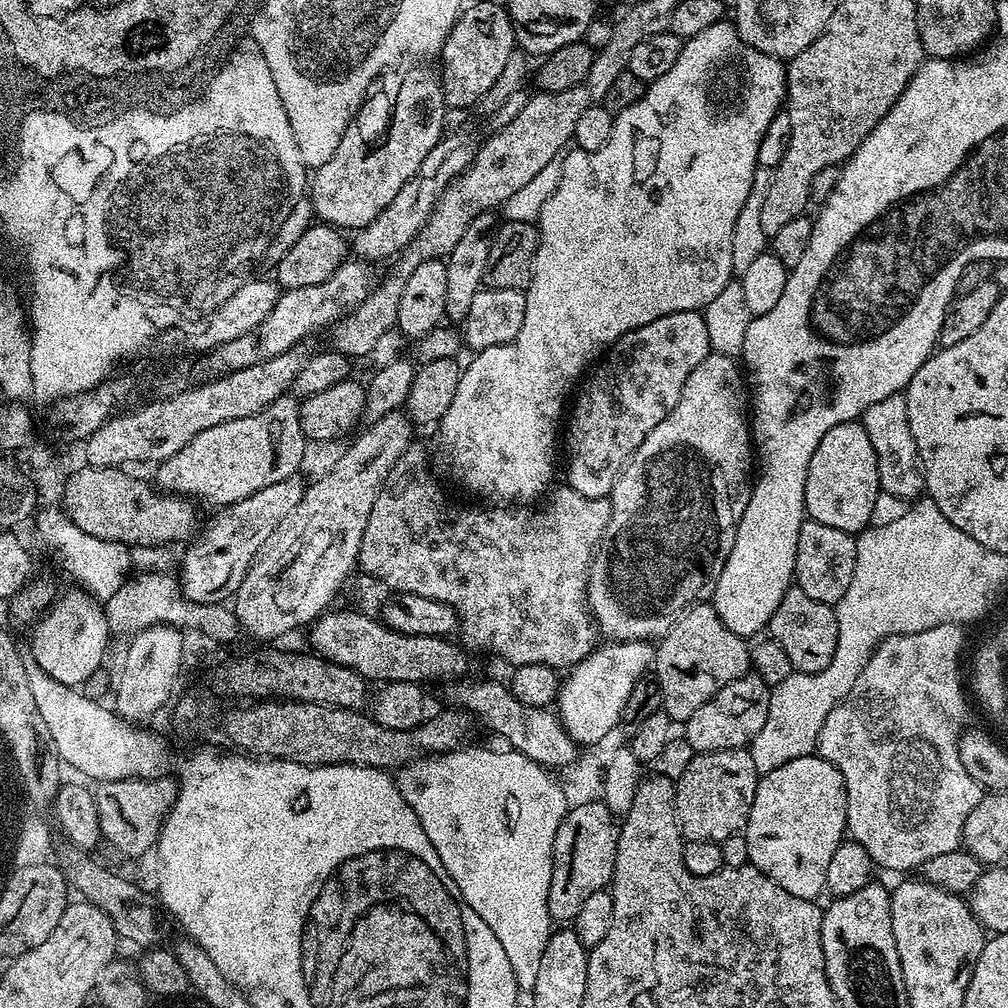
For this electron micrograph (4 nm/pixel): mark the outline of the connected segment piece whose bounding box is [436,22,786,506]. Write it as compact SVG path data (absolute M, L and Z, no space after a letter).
M721 22L706 26L706 30L687 37L681 43L678 62L674 62L674 66L670 66L670 70L666 70L662 78L651 81L645 87L642 98L615 113L610 138L606 138L606 146L602 146L602 150L576 150L573 151L572 160L559 161L560 181L554 194L550 194L550 198L542 206L538 217L538 243L536 252L532 255L532 277L524 292L526 318L522 318L522 330L518 330L512 343L494 346L485 352L476 352L473 360L468 365L463 365L458 390L454 390L454 402L450 402L450 410L446 410L438 425L440 441L436 448L440 451L440 464L462 487L469 488L476 496L485 496L488 499L485 501L488 502L515 502L520 506L532 502L535 496L543 497L546 489L553 483L552 475L556 472L558 433L562 428L562 417L569 403L568 395L572 392L572 383L576 379L579 381L589 371L593 361L618 338L622 338L622 334L638 326L646 326L646 322L654 322L654 318L662 318L666 314L682 310L702 310L707 304L714 302L718 294L722 294L725 286L733 283L731 242L735 223L750 196L752 179L758 169L758 142L762 142L762 134L766 134L770 118L781 111L785 100L786 68L781 61L742 42L736 32L735 23Z

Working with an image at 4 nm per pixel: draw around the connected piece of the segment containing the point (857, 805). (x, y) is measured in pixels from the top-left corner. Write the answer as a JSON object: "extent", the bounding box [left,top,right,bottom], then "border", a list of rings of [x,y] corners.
{"extent":[816,623,982,874],"border":[[[959,623],[954,624],[939,624],[933,628],[927,628],[921,632],[915,632],[914,634],[902,634],[901,636],[885,636],[881,640],[880,645],[873,650],[871,658],[866,662],[866,666],[862,670],[862,674],[858,674],[858,682],[854,682],[854,686],[850,690],[850,694],[846,694],[846,698],[842,698],[842,702],[838,702],[838,706],[834,706],[834,710],[830,710],[830,714],[826,714],[826,722],[822,722],[822,730],[818,734],[818,742],[816,743],[816,752],[826,762],[830,762],[839,772],[844,779],[844,785],[846,786],[846,798],[848,799],[848,827],[846,829],[847,835],[851,839],[858,841],[862,846],[866,846],[866,852],[870,854],[873,865],[879,866],[880,864],[884,868],[889,868],[892,872],[904,872],[900,874],[908,874],[911,868],[914,870],[919,869],[921,865],[925,864],[930,858],[935,858],[938,854],[947,854],[950,851],[954,851],[961,847],[961,840],[963,838],[963,824],[966,822],[967,815],[974,810],[978,802],[982,797],[982,789],[978,782],[974,782],[974,778],[970,778],[970,774],[966,774],[966,766],[962,766],[962,758],[960,757],[960,734],[961,729],[956,728],[956,724],[943,712],[942,709],[936,705],[936,700],[960,700],[964,696],[964,692],[960,689],[960,651],[964,648],[964,632]]]}

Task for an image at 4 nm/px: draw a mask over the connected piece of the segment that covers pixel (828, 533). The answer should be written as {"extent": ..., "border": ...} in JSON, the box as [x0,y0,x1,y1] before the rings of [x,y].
{"extent":[795,518,856,606],"border":[[[811,518],[805,519],[804,525],[798,530],[795,587],[818,602],[835,606],[842,594],[846,594],[850,578],[854,578],[855,565],[856,536],[853,533],[834,530],[834,526],[822,526],[822,522]]]}

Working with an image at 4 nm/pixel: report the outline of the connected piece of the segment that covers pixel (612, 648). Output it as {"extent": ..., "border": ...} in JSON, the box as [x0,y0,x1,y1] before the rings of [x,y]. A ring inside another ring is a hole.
{"extent":[554,640,654,745],"border":[[[622,640],[608,642],[597,647],[582,662],[578,662],[567,673],[568,676],[559,681],[559,692],[554,701],[555,711],[558,713],[562,726],[570,734],[570,738],[577,745],[596,744],[604,740],[612,731],[617,731],[620,715],[626,706],[626,698],[630,698],[630,690],[639,682],[641,676],[649,671],[654,660],[654,648],[647,640]]]}

